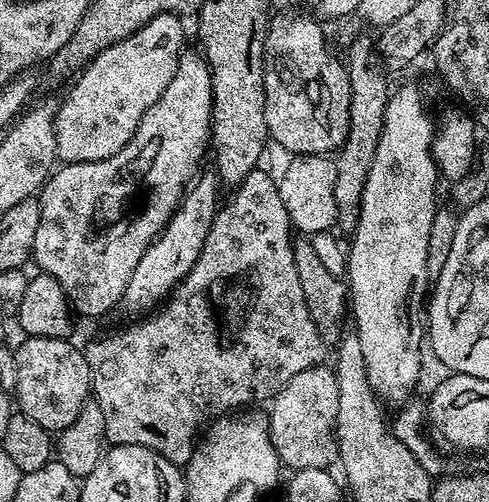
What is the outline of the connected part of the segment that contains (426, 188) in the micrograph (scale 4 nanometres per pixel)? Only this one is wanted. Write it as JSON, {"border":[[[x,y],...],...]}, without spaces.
{"border":[[[403,85],[388,96],[381,139],[377,139],[377,155],[373,155],[373,167],[369,167],[369,179],[365,179],[359,218],[353,230],[355,238],[351,245],[349,243],[347,255],[345,277],[349,282],[349,313],[353,318],[353,332],[357,339],[361,339],[361,355],[365,357],[369,387],[375,390],[380,402],[388,401],[394,407],[402,406],[410,398],[407,396],[414,391],[419,372],[423,369],[423,353],[419,348],[425,345],[425,325],[421,320],[421,310],[429,289],[427,252],[429,227],[433,224],[437,208],[435,184],[441,181],[441,174],[431,156],[436,128],[433,117],[427,114],[423,93],[417,86]]]}

